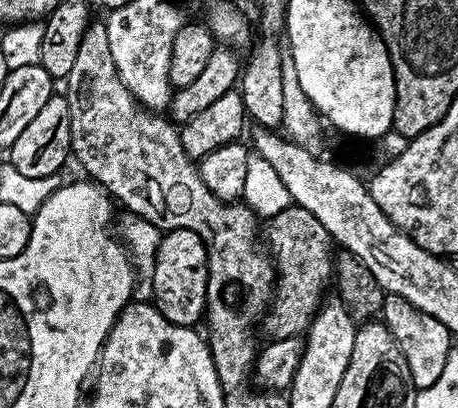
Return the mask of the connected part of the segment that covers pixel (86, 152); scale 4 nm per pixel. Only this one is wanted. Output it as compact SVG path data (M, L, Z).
M105 22L90 23L88 30L83 34L83 42L79 44L79 55L75 58L73 76L81 89L77 92L77 101L72 101L69 110L69 147L72 159L81 164L81 172L90 181L100 184L120 207L122 204L126 208L126 213L145 219L165 232L180 228L195 230L195 234L199 234L199 238L205 244L206 254L209 256L209 281L206 283L203 315L204 323L209 323L210 328L210 332L207 332L207 343L215 362L215 370L219 374L221 387L232 390L236 384L244 382L245 372L249 374L254 371L259 344L253 341L252 328L255 328L258 321L264 317L275 291L275 267L259 239L256 214L245 205L245 202L215 198L215 194L207 190L207 182L203 182L200 167L184 152L180 131L162 115L142 108L137 99L129 93L125 83L117 77L117 67L111 58L108 26Z

